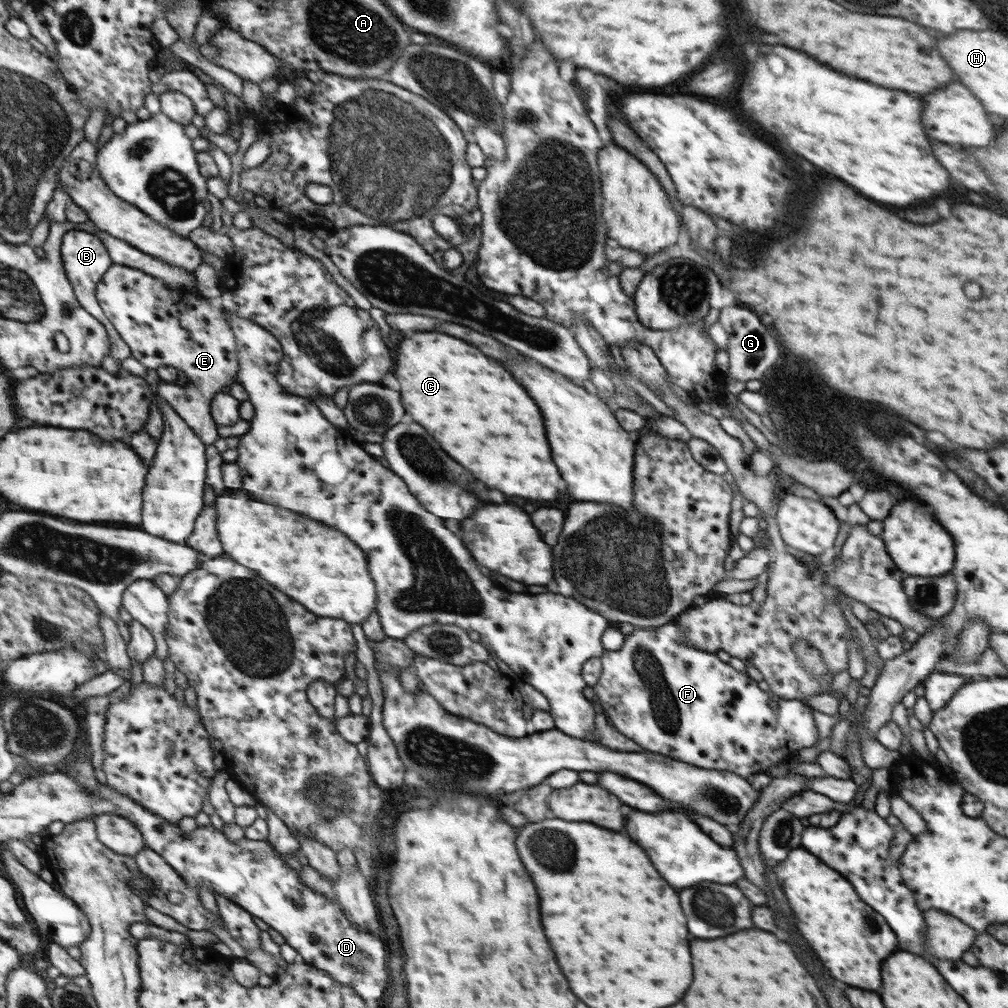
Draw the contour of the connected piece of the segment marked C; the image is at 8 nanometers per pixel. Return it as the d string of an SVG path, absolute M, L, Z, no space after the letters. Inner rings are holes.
M418 332L398 346L396 378L402 386L400 394L406 412L418 424L424 424L460 464L468 464L484 484L492 484L492 488L508 496L530 500L554 500L564 488L560 472L550 458L540 408L500 362L488 358L476 346L438 332Z

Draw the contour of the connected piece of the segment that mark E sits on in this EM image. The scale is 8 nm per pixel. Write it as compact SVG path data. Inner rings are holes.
M115 264L108 274L104 275L99 286L99 300L124 341L133 348L133 356L148 370L158 370L165 364L173 366L178 371L182 370L187 375L189 382L184 386L179 386L176 382L162 381L158 387L159 395L174 406L207 445L216 444L216 440L220 439L222 434L220 425L213 416L213 400L224 388L232 388L238 383L238 376L242 370L239 338L235 328L228 321L221 301L204 297L196 291L172 289L160 277L155 277L144 269L123 264Z

